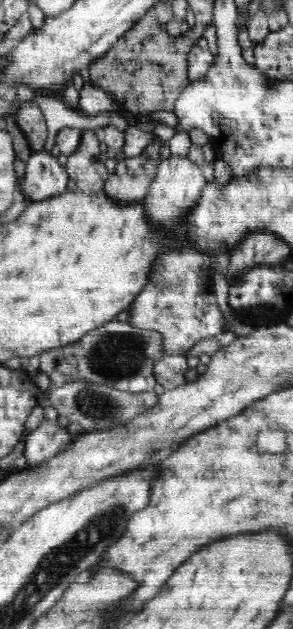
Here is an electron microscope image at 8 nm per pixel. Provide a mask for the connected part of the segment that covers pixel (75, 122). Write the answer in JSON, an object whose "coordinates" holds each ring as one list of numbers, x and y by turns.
{"coordinates":[[35,94,32,101,42,110,47,126,46,150,50,154,55,144,55,138,64,128,78,128,81,131,96,131,104,126,114,126,117,130,126,131,129,124,124,117,114,113,98,114,96,116,80,116,74,110,64,105,56,98,46,98,45,95]]}

